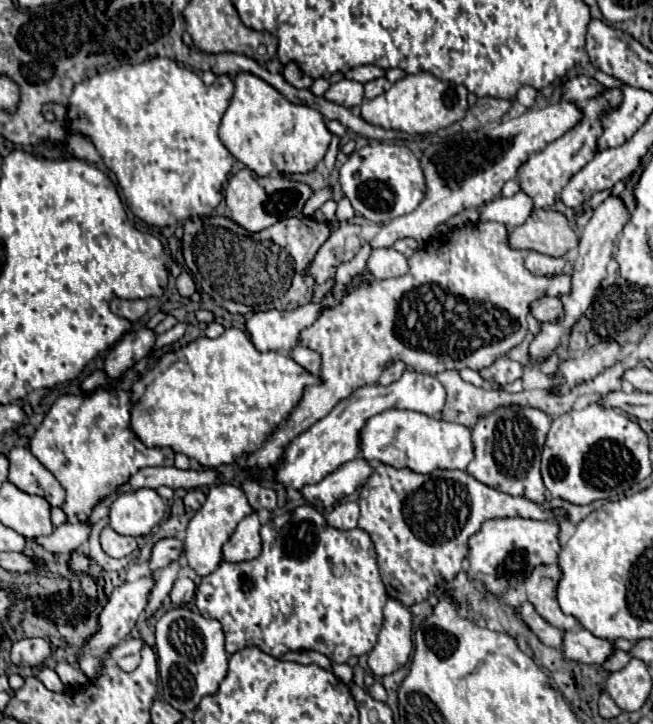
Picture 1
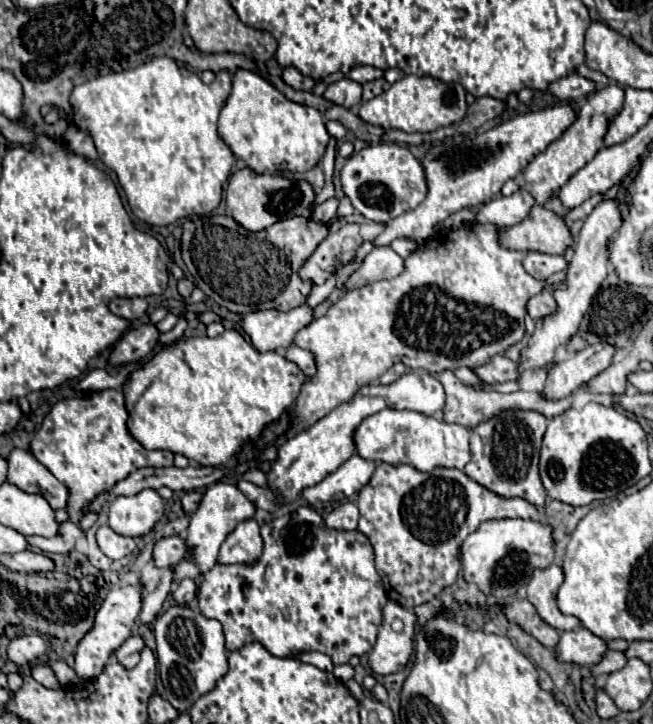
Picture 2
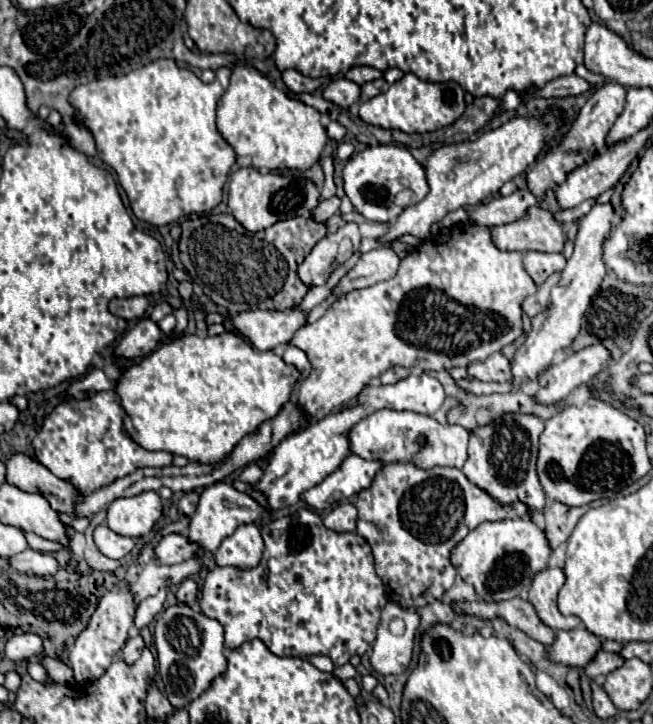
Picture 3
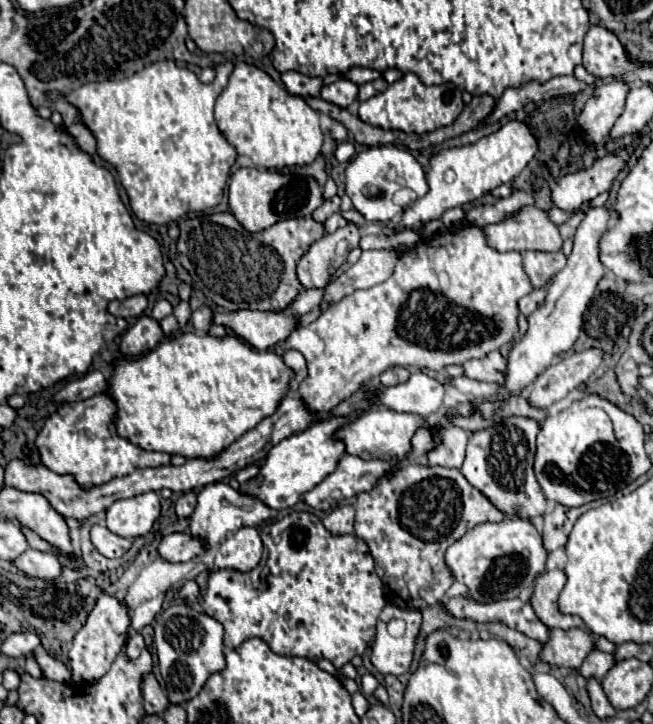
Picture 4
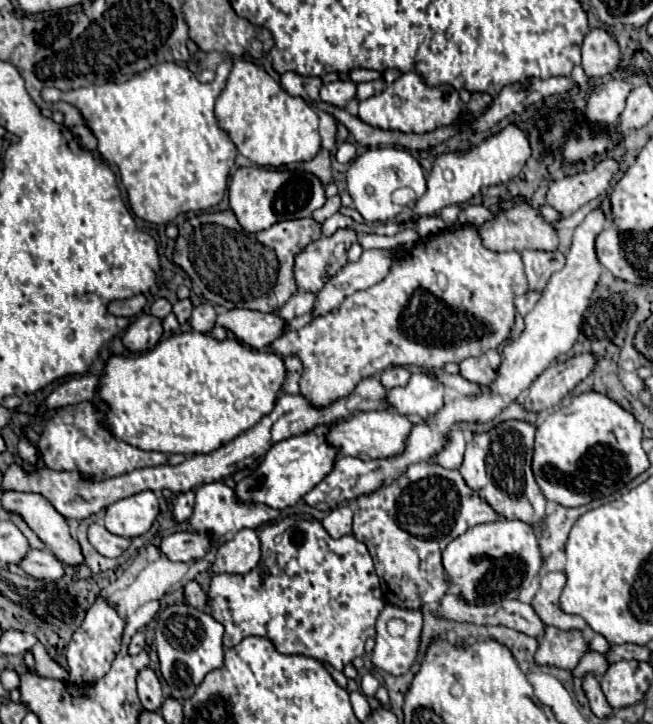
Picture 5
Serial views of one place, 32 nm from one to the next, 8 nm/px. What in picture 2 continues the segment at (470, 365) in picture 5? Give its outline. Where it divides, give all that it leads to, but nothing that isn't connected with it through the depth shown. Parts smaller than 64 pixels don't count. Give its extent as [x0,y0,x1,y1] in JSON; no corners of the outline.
[474,356,520,382]

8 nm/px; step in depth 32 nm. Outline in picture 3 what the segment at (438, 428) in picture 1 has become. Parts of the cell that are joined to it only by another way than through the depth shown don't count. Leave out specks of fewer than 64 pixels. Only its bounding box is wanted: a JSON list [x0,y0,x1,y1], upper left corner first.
[350,410,468,470]

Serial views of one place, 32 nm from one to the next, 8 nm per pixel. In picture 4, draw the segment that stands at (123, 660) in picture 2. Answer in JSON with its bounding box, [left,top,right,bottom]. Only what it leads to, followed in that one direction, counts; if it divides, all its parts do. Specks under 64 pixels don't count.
[126,634,144,660]

